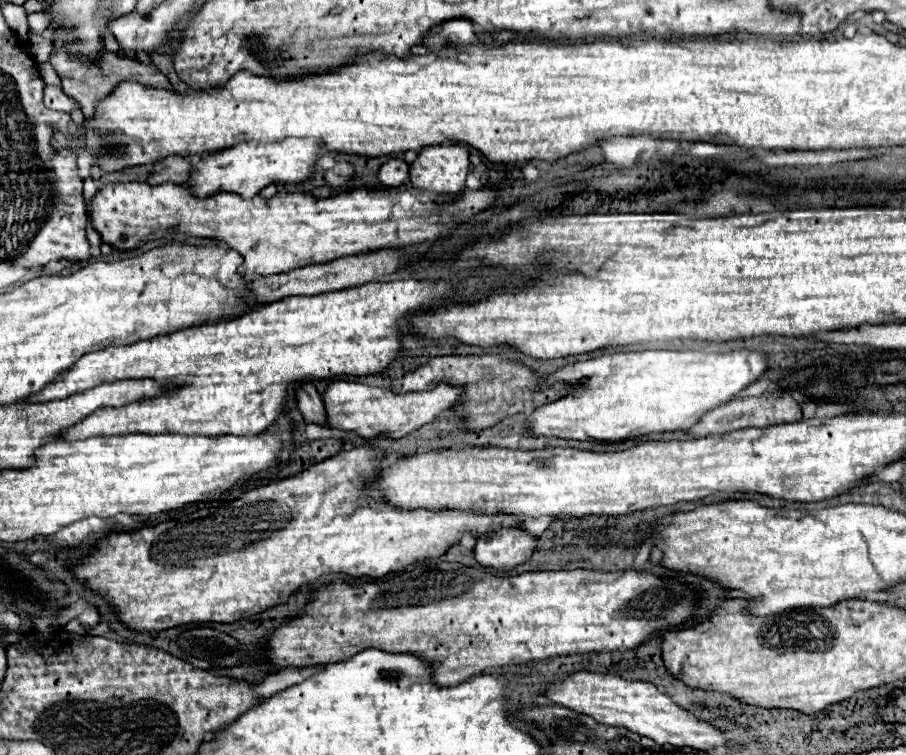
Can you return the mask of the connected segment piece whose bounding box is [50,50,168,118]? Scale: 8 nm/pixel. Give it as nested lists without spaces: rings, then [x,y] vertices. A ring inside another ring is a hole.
[[[52,50],[50,64],[54,66],[54,70],[58,72],[58,76],[62,80],[62,90],[68,96],[72,96],[74,100],[80,102],[82,112],[84,112],[86,118],[92,118],[96,114],[96,104],[100,100],[104,100],[114,90],[114,86],[120,84],[120,82],[136,80],[136,82],[142,82],[142,84],[152,86],[152,88],[162,88],[162,90],[168,88],[168,78],[156,66],[138,64],[132,56],[126,56],[126,54],[104,52],[102,58],[100,58],[100,62],[90,62],[88,64],[86,58],[68,58],[64,50]]]

